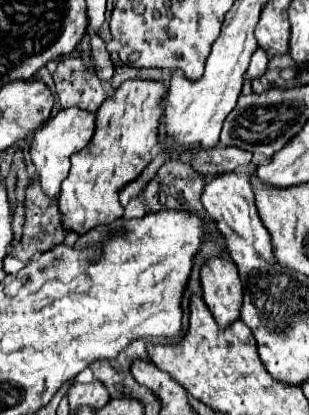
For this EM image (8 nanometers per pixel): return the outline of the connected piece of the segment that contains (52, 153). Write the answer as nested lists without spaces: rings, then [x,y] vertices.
[[[66,108],[66,110],[60,110],[56,116],[52,116],[34,134],[34,140],[32,140],[32,146],[30,146],[30,154],[32,154],[32,162],[34,162],[36,170],[40,172],[42,190],[48,196],[58,196],[60,184],[70,172],[70,156],[76,154],[78,150],[82,150],[90,142],[92,134],[94,134],[94,116],[96,114],[86,112],[82,108]]]

